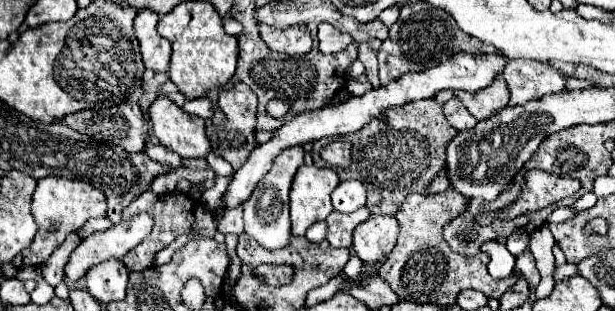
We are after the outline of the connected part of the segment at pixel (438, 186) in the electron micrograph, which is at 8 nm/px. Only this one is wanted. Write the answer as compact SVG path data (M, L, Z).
M443 165L443 169L441 169L441 173L431 181L431 185L429 185L429 189L427 189L427 197L431 197L431 195L437 195L437 193L443 193L443 191L447 191L447 189L451 189L451 181L449 179L445 179L447 177L447 167Z

